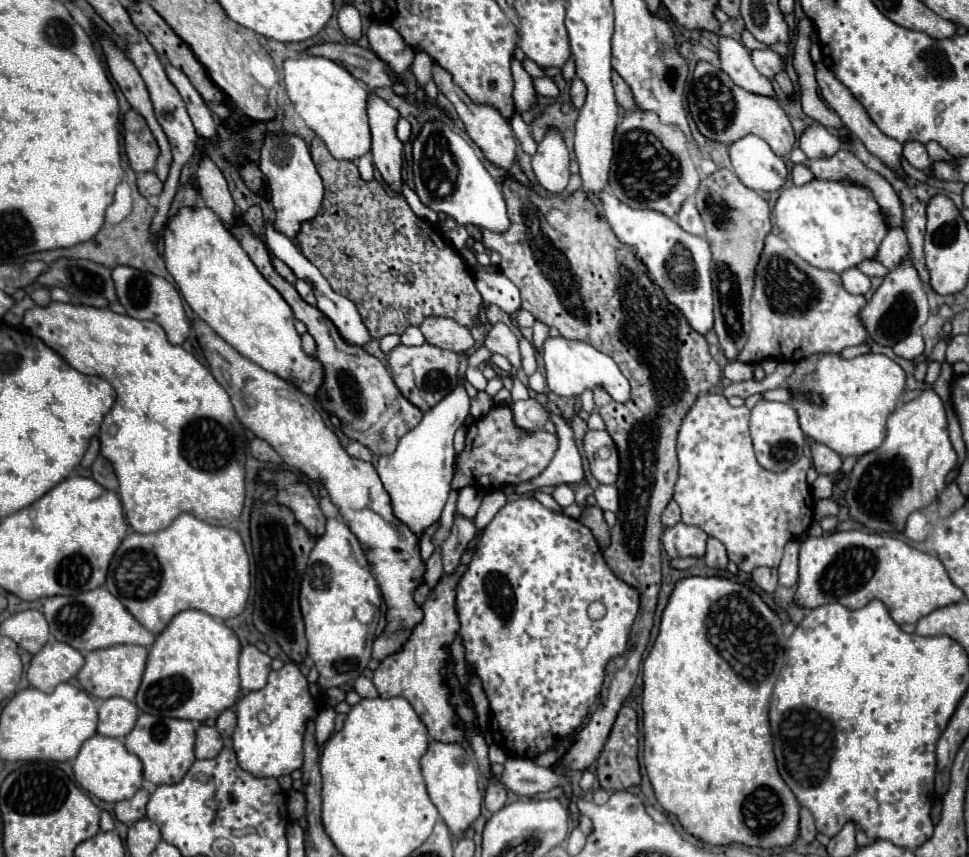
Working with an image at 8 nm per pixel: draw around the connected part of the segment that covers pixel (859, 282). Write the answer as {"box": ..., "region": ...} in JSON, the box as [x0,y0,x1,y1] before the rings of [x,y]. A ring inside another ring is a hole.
{"box":[841,267,871,295],"region":[[[857,267],[843,271],[841,279],[843,279],[843,287],[847,291],[851,291],[853,295],[865,295],[871,289],[871,279],[867,275],[863,275]]]}

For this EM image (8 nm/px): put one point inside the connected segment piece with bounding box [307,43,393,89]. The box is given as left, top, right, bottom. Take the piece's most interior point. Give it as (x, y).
(361, 62)

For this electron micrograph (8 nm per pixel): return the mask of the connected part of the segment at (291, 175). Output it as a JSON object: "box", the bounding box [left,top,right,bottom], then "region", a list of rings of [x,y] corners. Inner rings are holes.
{"box":[259,135,323,239],"region":[[[269,135],[261,149],[259,167],[271,187],[271,203],[275,207],[273,227],[285,237],[295,239],[299,235],[301,223],[311,221],[323,201],[323,183],[311,161],[309,147],[301,137],[295,135]]]}

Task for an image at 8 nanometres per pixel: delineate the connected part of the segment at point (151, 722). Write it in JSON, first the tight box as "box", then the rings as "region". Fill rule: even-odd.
{"box":[125,713,195,785],"region":[[[147,713],[139,715],[137,725],[129,733],[129,737],[125,737],[127,751],[131,751],[143,761],[143,777],[155,785],[163,785],[163,783],[173,785],[183,779],[183,775],[189,771],[189,767],[195,761],[193,743],[195,743],[195,723],[185,719],[155,717]]]}

